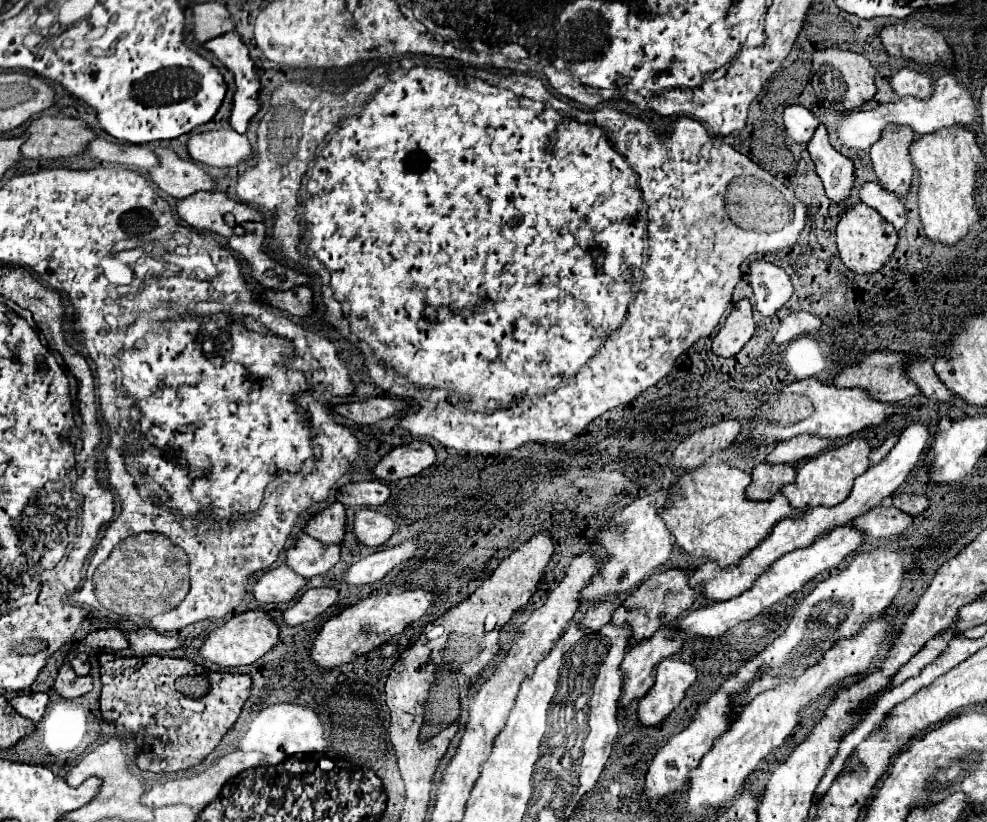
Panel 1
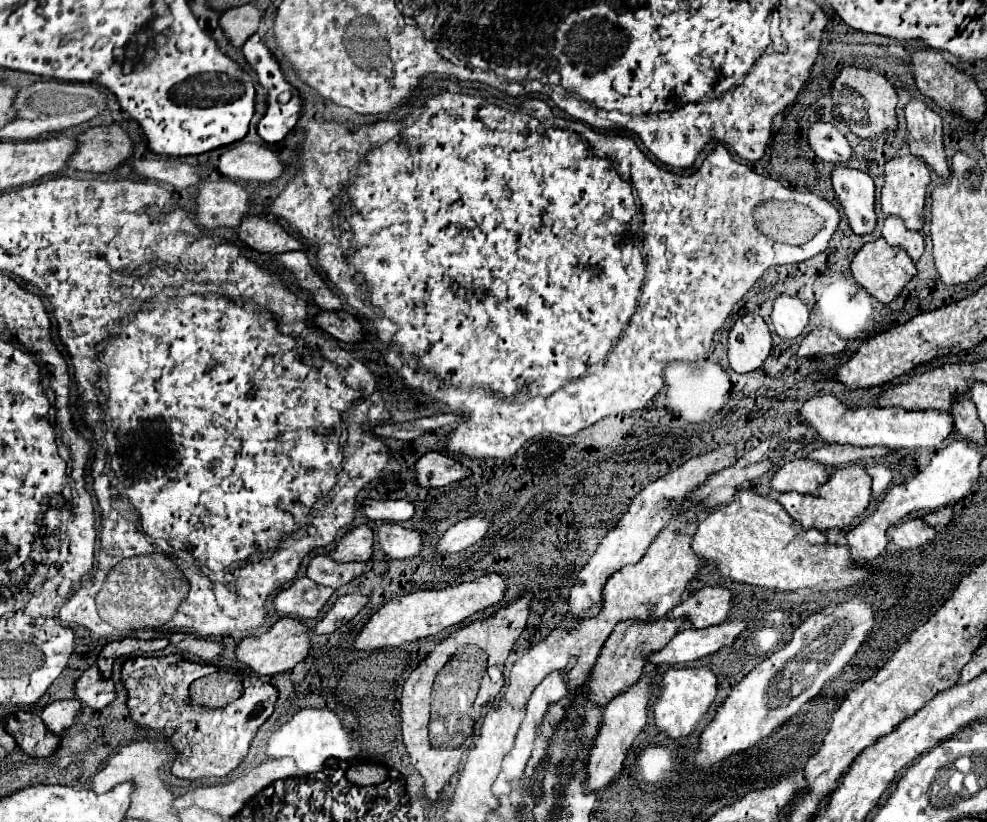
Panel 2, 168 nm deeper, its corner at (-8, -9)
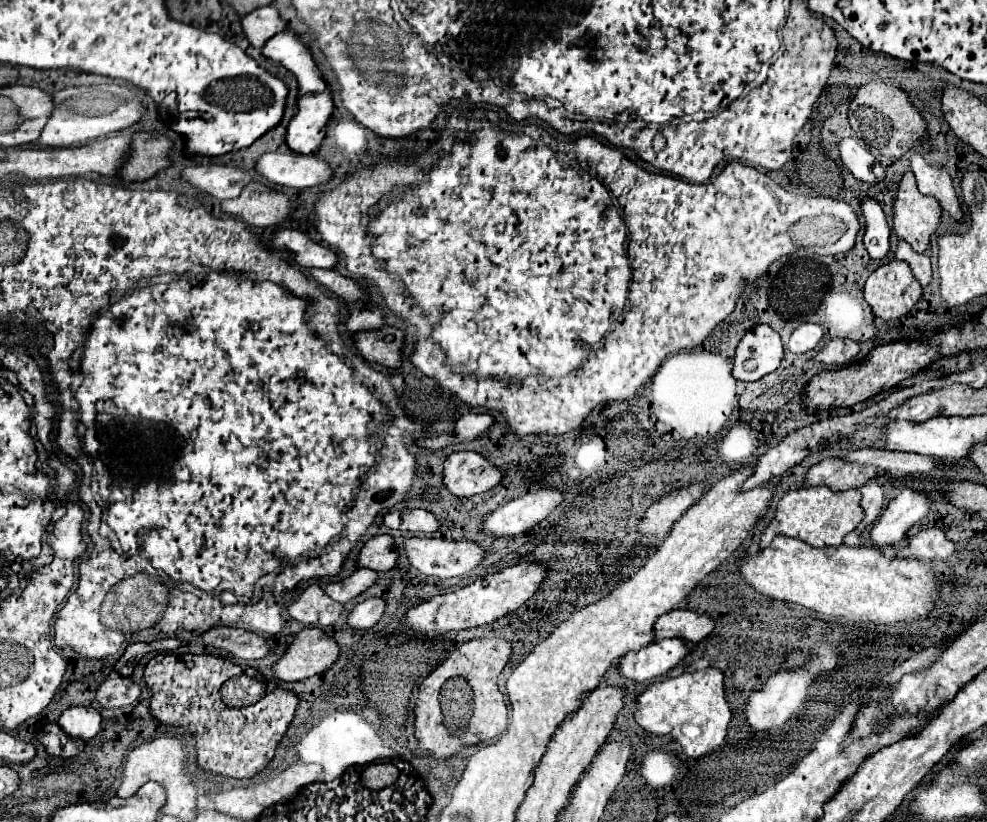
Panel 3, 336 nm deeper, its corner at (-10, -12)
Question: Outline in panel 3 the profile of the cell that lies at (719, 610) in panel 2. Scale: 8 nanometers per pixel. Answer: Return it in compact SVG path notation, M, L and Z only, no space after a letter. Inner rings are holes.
M672 610L662 614L654 624L654 640L682 638L686 644L702 642L714 630L714 620L708 614L696 614L690 610Z

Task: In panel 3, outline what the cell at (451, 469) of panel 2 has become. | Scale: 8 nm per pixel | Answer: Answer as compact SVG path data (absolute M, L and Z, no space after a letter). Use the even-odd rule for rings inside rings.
M454 452L444 462L444 484L458 498L470 498L496 488L504 470L478 452Z

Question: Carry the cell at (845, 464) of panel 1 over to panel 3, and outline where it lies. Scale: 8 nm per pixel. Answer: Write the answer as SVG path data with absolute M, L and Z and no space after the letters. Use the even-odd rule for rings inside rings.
M816 486L816 488L800 488L794 492L784 494L784 498L778 502L776 524L768 524L760 538L760 550L770 546L772 538L776 536L790 536L804 540L806 544L814 548L824 548L824 546L840 546L844 536L850 534L862 520L864 520L864 510L860 506L860 492L858 490L838 490L834 492L828 486Z

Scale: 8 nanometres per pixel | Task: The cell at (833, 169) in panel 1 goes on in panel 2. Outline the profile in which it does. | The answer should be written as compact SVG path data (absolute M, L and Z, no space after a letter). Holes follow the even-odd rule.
M836 165L832 169L832 187L854 233L872 233L874 215L874 181L860 169Z

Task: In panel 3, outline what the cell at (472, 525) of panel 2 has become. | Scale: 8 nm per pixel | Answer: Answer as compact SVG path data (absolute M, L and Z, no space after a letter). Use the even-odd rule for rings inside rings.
M552 486L524 494L486 516L482 522L482 534L494 534L498 538L528 532L530 528L546 520L548 514L562 502L564 494Z

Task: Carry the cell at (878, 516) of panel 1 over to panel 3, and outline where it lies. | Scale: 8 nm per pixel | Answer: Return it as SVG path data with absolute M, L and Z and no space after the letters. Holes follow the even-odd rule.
M928 528L920 530L912 540L910 540L910 550L912 556L918 560L946 560L954 554L954 542L944 536L942 530L938 528Z

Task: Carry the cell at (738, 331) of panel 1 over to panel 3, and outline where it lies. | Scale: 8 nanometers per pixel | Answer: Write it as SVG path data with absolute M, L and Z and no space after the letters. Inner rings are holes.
M760 324L746 332L736 348L732 376L742 382L756 382L762 376L774 372L784 360L784 346L770 326Z

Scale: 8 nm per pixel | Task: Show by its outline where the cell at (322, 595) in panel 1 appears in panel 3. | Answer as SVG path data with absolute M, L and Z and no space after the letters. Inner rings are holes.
M370 598L366 602L360 602L348 616L348 624L352 628L368 630L376 626L382 620L382 614L386 612L386 602L382 598Z

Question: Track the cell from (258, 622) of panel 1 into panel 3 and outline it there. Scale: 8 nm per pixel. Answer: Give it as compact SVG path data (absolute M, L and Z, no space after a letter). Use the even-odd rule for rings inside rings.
M304 628L272 670L278 680L300 682L332 668L338 652L340 648L332 636L320 628Z

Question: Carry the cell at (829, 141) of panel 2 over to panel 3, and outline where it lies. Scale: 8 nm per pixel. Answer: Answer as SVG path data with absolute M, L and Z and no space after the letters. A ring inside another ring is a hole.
M844 138L838 144L840 148L840 156L844 166L862 182L868 184L876 184L882 182L886 176L884 166L874 158L874 154L870 154L870 150L866 150L864 146L860 146L856 140L852 138Z

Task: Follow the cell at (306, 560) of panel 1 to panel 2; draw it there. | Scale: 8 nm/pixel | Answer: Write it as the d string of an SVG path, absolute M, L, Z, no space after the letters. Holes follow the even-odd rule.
M314 555L306 569L306 575L320 585L340 589L350 583L354 577L362 575L366 563L336 563L328 555Z

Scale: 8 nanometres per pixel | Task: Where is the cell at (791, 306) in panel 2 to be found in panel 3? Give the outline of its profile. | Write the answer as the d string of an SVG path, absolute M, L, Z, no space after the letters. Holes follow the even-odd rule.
M800 324L798 330L790 336L788 350L794 354L806 354L814 350L824 338L824 330L818 324Z

